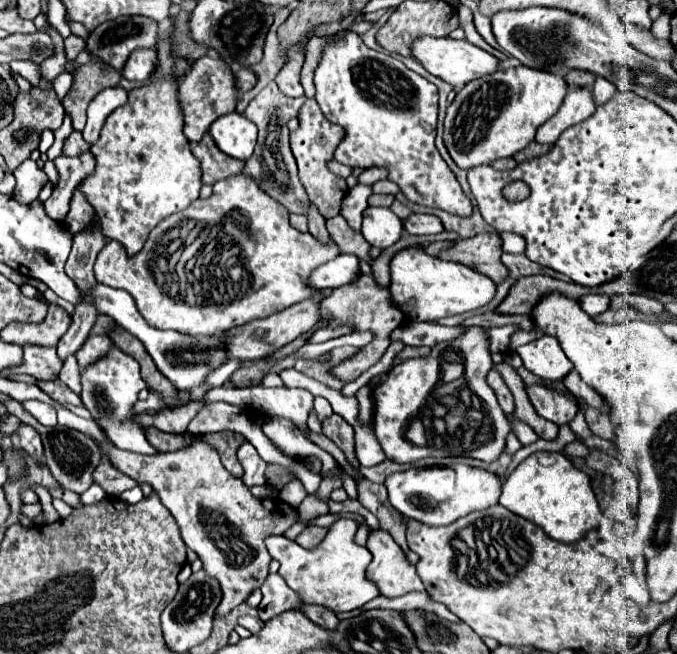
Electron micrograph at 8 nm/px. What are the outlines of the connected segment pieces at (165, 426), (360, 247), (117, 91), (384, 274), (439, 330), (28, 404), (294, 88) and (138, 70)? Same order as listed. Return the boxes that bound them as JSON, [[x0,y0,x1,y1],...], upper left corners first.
[[140,402,202,432],[326,216,370,262],[82,86,128,144],[372,234,412,288],[390,322,464,348],[22,400,56,426],[276,50,304,96],[122,48,156,82]]

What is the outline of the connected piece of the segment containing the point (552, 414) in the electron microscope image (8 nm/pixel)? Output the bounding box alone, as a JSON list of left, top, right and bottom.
[526,384,578,426]

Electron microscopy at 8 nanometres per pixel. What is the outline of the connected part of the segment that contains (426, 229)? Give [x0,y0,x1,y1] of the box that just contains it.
[406,214,444,236]

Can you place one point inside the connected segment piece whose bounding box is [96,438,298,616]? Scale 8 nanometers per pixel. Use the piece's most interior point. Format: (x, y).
(220, 520)

